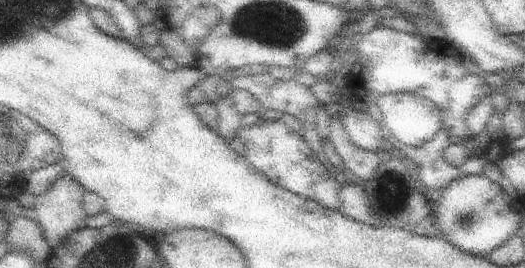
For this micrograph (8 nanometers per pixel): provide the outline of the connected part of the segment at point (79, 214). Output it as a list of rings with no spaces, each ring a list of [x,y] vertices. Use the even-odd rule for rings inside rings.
[[[63,170],[59,179],[53,183],[53,186],[43,193],[35,196],[36,214],[38,215],[38,222],[43,230],[43,235],[47,238],[47,241],[53,251],[59,249],[59,245],[77,229],[87,228],[85,226],[87,213],[83,209],[83,198],[86,190],[75,179],[71,177],[67,171]]]

